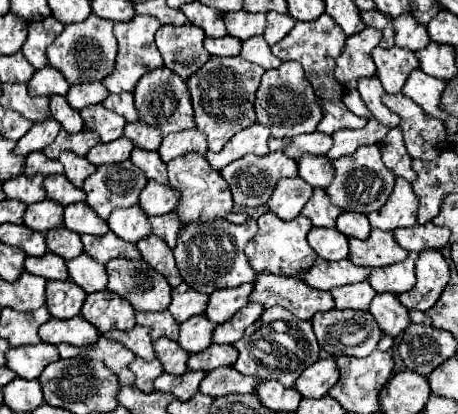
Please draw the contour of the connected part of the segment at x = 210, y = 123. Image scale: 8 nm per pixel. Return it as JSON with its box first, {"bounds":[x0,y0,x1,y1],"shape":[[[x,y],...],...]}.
{"bounds":[187,57,263,151],"shape":[[[211,57],[195,75],[189,77],[187,87],[193,101],[195,123],[197,129],[207,135],[209,151],[221,151],[235,133],[255,123],[253,101],[263,73],[263,67],[249,63],[243,57]]]}

